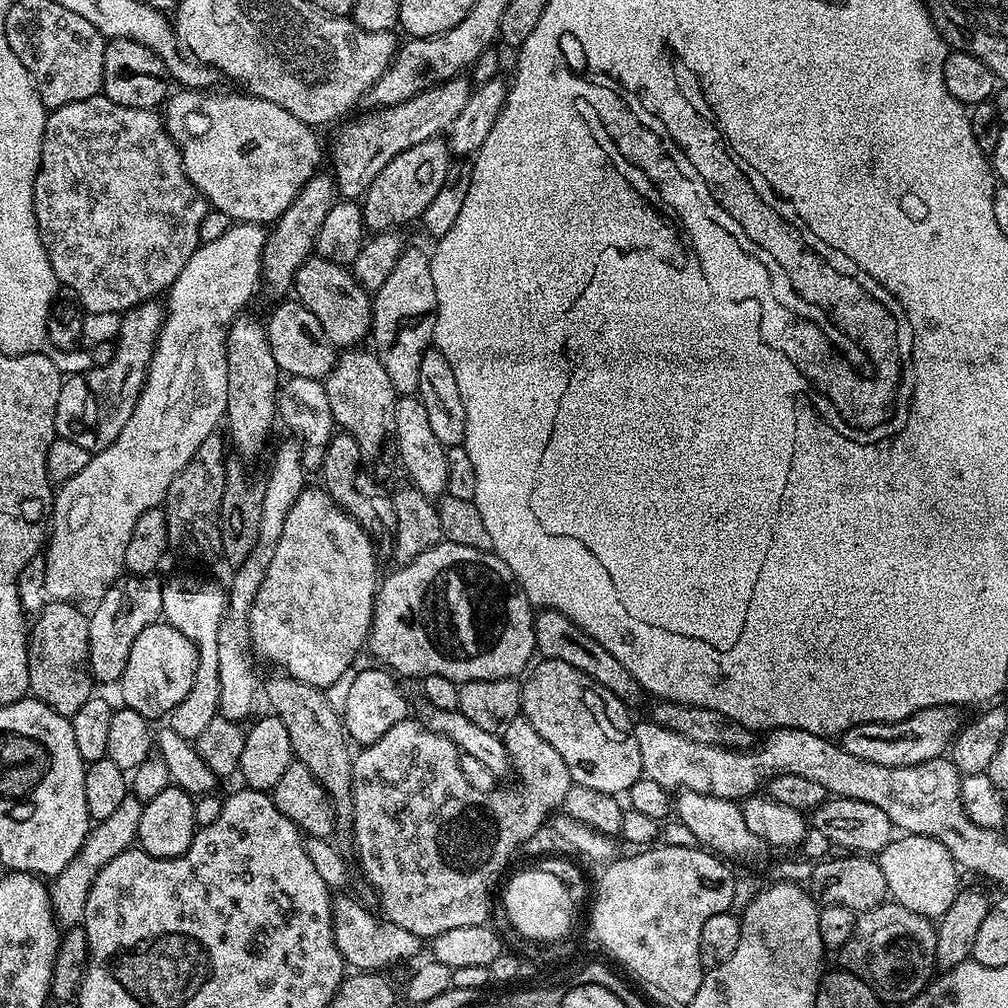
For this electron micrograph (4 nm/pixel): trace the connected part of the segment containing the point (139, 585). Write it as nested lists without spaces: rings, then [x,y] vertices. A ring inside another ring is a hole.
[[[125,575],[116,581],[95,605],[88,616],[90,630],[90,670],[93,681],[115,685],[126,670],[126,658],[130,658],[130,646],[146,626],[161,619],[164,585],[155,575]]]

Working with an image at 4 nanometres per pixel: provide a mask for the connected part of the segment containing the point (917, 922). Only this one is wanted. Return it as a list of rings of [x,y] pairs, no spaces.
[[[895,902],[859,913],[854,934],[842,950],[843,967],[854,973],[885,1005],[907,1005],[929,987],[934,976],[936,924]]]

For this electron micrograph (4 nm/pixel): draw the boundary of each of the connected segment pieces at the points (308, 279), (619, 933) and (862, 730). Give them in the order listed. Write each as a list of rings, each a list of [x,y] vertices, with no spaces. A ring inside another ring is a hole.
[[[315,254],[309,256],[296,271],[294,296],[308,307],[318,322],[322,322],[322,330],[326,330],[337,349],[351,350],[369,339],[372,331],[372,296],[345,265],[326,262],[326,258]]]
[[[648,846],[636,850],[633,856],[621,855],[594,884],[590,911],[596,916],[596,931],[608,956],[612,955],[634,979],[645,984],[656,995],[657,1001],[669,1000],[687,1006],[702,986],[705,969],[698,954],[698,942],[706,918],[729,911],[738,895],[736,876],[721,857],[700,846]]]
[[[945,706],[943,708],[927,708],[926,710],[918,710],[914,715],[907,716],[905,720],[890,720],[887,722],[881,722],[879,724],[855,724],[854,726],[850,726],[845,730],[844,733],[839,737],[838,743],[840,747],[846,750],[846,754],[854,754],[854,758],[858,758],[862,762],[874,762],[878,766],[894,766],[897,768],[898,766],[918,766],[922,762],[930,762],[931,760],[941,759],[949,751],[950,745],[952,743],[953,738],[956,736],[957,732],[960,731],[962,727],[962,719],[960,720],[960,716],[955,707]]]

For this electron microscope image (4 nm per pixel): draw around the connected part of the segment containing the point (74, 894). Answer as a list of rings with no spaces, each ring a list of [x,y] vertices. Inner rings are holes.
[[[130,794],[122,798],[122,803],[110,814],[110,818],[93,823],[88,830],[88,836],[84,839],[84,844],[72,861],[51,881],[50,895],[52,898],[52,912],[56,916],[56,923],[61,929],[67,930],[75,928],[83,921],[84,910],[86,908],[86,898],[90,894],[90,886],[94,882],[97,874],[104,869],[107,864],[118,854],[128,851],[137,843],[138,822],[142,822],[142,810],[144,804]]]

